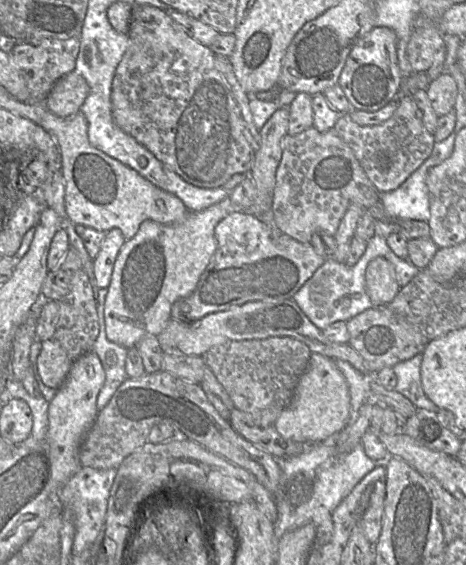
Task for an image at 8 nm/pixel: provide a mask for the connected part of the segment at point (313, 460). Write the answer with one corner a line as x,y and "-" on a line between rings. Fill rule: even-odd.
335,435
330,436
308,451
296,456
278,458
281,477
273,498
277,508
277,519
273,523
274,537
278,541
287,531
305,524
315,527
327,521
340,502
349,495
361,479
377,465
364,452
359,443
349,453
339,453

